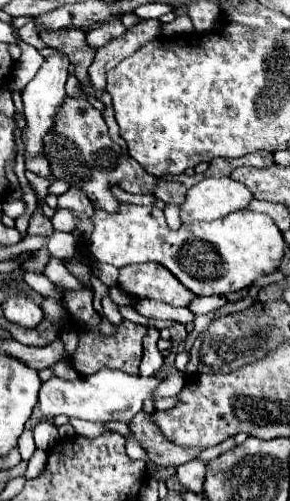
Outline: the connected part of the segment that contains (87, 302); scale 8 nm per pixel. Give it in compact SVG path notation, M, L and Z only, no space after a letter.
M89 289L79 291L65 291L63 295L63 307L79 319L81 331L79 331L79 347L71 359L73 367L79 371L79 375L93 375L99 369L119 369L129 375L139 375L139 363L143 357L143 337L147 335L145 325L137 325L131 321L123 321L119 325L119 331L115 335L101 335L99 333L99 321L101 315L93 307L93 293Z

